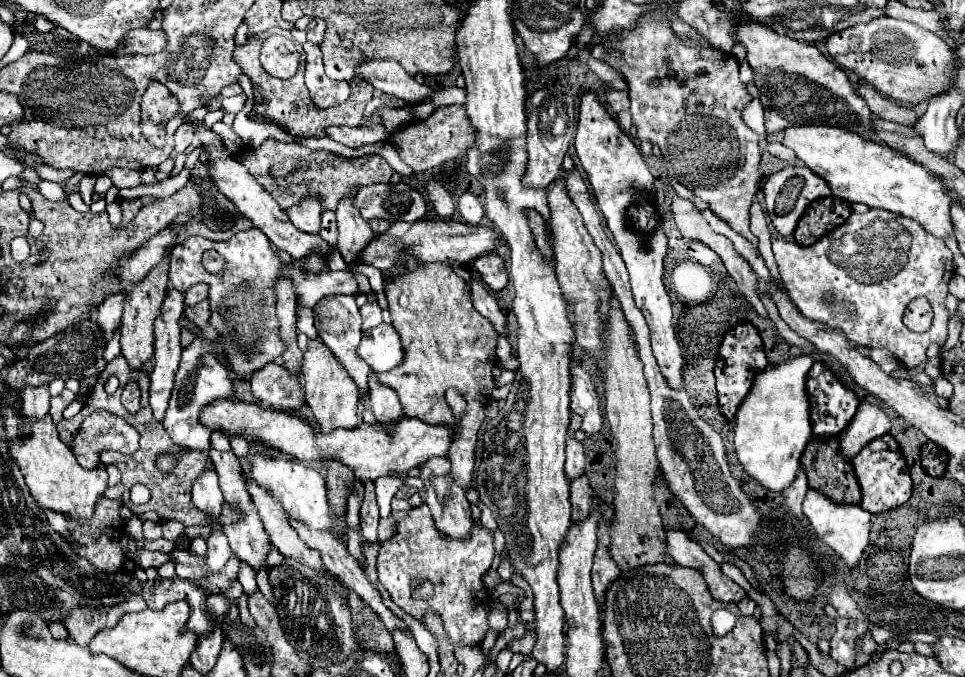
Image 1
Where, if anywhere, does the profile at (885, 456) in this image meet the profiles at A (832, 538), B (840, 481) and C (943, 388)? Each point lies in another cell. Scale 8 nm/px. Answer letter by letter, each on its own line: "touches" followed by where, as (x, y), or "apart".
A: touches (865, 510)
B: touches (857, 481)
C: apart

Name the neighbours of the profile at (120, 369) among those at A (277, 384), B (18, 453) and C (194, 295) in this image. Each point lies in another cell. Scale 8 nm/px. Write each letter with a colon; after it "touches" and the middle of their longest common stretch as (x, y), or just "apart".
A: apart
B: touches (59, 436)
C: apart

